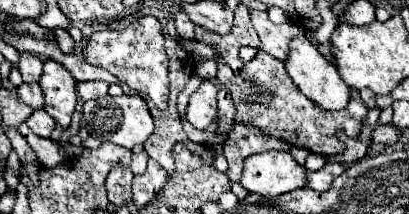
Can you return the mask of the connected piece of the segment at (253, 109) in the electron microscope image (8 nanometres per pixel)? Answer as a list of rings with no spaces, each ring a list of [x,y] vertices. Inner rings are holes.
[[[259,51],[257,57],[251,61],[251,67],[243,69],[243,79],[247,81],[255,81],[261,83],[265,91],[273,91],[273,97],[269,99],[267,105],[259,105],[259,103],[251,103],[251,107],[245,107],[247,113],[245,115],[237,115],[235,121],[251,121],[251,125],[263,129],[263,133],[271,133],[277,137],[283,137],[289,145],[295,147],[303,147],[309,149],[311,153],[319,153],[319,155],[339,155],[345,149],[345,143],[337,137],[337,131],[345,133],[347,137],[357,137],[361,131],[361,123],[367,115],[367,107],[363,105],[359,91],[351,91],[351,101],[349,105],[339,111],[339,113],[327,113],[325,109],[319,109],[313,101],[307,101],[307,97],[303,97],[303,93],[299,93],[299,89],[295,89],[295,83],[291,81],[291,77],[287,77],[285,65],[281,61],[277,61],[275,57],[271,57],[265,51]]]

